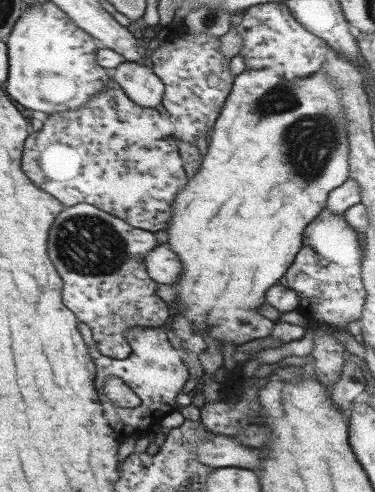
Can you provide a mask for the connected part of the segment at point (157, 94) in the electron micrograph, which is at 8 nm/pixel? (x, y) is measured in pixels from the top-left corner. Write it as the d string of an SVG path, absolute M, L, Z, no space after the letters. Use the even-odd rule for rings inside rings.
M127 61L114 70L114 77L141 107L163 103L166 87L149 63Z

